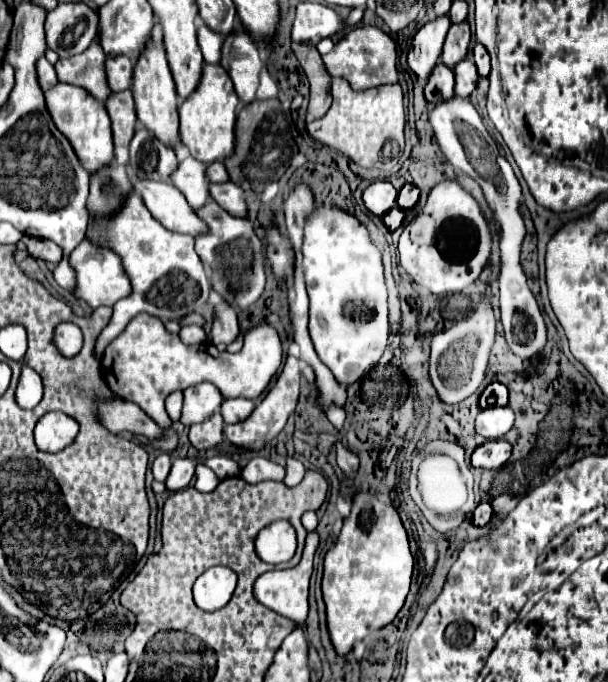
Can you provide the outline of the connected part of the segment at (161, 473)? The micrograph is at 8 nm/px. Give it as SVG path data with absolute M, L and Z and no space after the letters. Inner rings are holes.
M169 453L157 455L155 461L153 461L151 471L153 471L153 475L155 475L157 481L165 481L167 475L169 475L169 471L171 471L171 455Z

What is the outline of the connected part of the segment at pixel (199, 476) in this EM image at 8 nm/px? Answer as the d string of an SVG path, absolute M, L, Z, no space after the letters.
M199 465L195 471L195 489L207 493L207 491L213 491L217 485L219 485L217 475L211 469L207 469L205 465Z

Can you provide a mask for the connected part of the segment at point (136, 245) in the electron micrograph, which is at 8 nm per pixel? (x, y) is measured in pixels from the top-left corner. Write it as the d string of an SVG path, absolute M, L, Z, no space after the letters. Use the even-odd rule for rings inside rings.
M135 191L131 193L131 199L127 199L127 207L123 207L111 223L89 223L87 237L93 237L93 243L111 247L117 255L121 255L133 285L133 293L115 303L109 325L97 337L97 359L101 359L107 343L115 339L135 315L149 313L161 319L179 319L187 313L199 311L207 303L211 283L199 255L195 253L195 239L191 235L167 231L159 221L155 221Z

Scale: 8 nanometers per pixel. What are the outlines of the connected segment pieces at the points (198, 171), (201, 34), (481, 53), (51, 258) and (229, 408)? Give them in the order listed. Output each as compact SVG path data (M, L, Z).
M187 157L179 165L175 175L171 175L171 183L175 187L179 187L179 191L183 191L183 195L187 197L191 207L195 207L195 209L205 207L205 203L209 199L209 185L211 185L211 181L207 179L205 163L199 163L197 159Z
M201 21L197 23L197 37L199 37L199 47L205 55L205 63L217 65L221 63L221 47L225 43L225 35L215 33L213 29L209 31Z
M477 47L473 49L473 55L475 55L475 65L477 65L477 71L481 77L487 77L489 75L489 55L483 47Z
M23 237L23 243L27 247L27 253L35 259L43 259L47 263L59 263L63 251L59 249L59 245L55 245L53 241L47 239L39 239L39 237Z
M227 399L223 401L223 419L225 423L245 421L253 413L255 405L249 399Z

